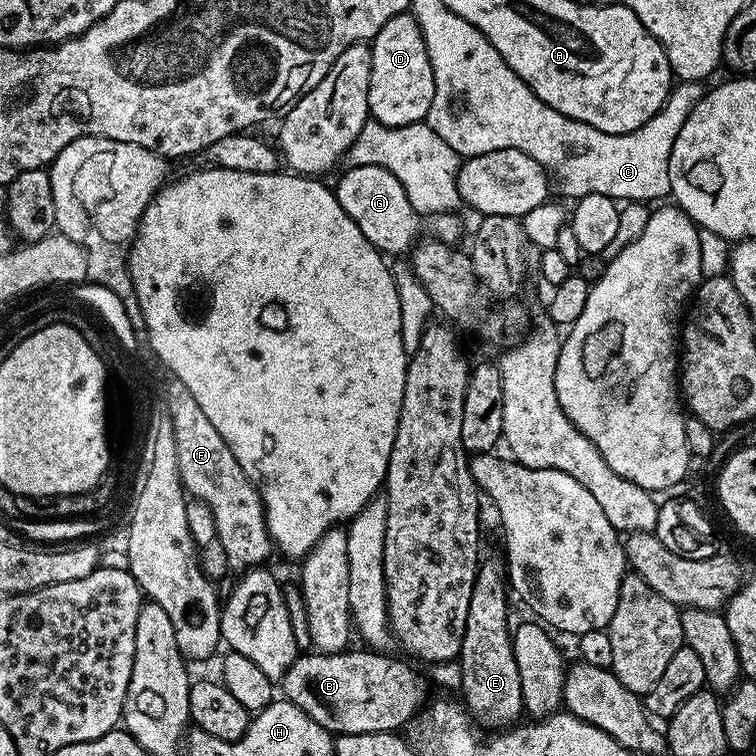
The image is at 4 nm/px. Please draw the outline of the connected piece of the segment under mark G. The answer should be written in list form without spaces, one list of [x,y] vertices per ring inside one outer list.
[[[360,165],[360,166],[353,166],[349,167],[347,169],[348,172],[344,173],[342,172],[339,177],[339,183],[334,189],[336,193],[336,197],[338,198],[339,205],[342,206],[344,210],[346,210],[346,214],[350,216],[350,218],[353,218],[355,225],[358,226],[360,230],[362,230],[362,234],[366,235],[366,238],[368,241],[371,242],[372,245],[375,246],[376,249],[378,249],[382,254],[390,256],[390,254],[398,254],[394,256],[400,256],[403,254],[400,254],[402,252],[407,253],[414,245],[415,242],[419,239],[419,236],[421,235],[420,232],[420,222],[422,222],[422,216],[417,213],[414,208],[412,208],[410,204],[410,200],[408,200],[408,196],[406,196],[406,192],[404,190],[404,186],[400,184],[400,180],[392,174],[392,172],[388,171],[386,168],[382,168],[380,166],[374,166],[374,165]]]

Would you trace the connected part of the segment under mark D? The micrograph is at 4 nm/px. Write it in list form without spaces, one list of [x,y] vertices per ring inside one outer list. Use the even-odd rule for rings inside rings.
[[[405,14],[391,16],[378,30],[376,37],[370,41],[372,65],[370,66],[370,94],[368,95],[368,111],[371,119],[388,127],[404,127],[420,121],[427,121],[430,102],[434,102],[434,70],[430,66],[430,58],[426,42],[422,38],[422,30],[415,16]]]

